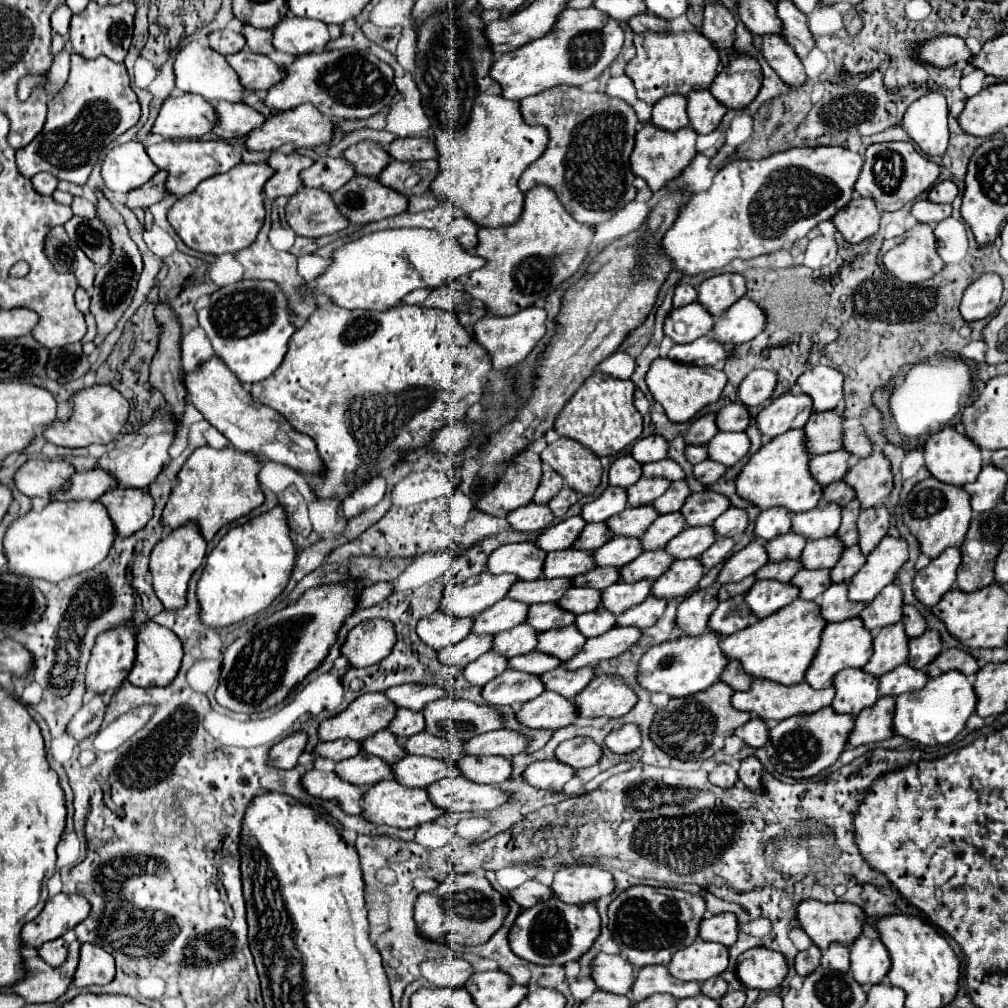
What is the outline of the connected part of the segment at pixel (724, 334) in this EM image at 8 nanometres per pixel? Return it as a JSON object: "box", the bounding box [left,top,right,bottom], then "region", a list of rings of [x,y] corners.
{"box":[712,298,766,344],"region":[[[740,298],[734,302],[722,318],[714,322],[712,334],[714,340],[722,344],[744,344],[756,338],[766,326],[766,316],[764,312],[748,298]]]}

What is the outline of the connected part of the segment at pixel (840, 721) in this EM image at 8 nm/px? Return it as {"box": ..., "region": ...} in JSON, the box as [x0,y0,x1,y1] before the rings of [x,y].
{"box":[770,706,854,778],"region":[[[830,706],[812,714],[792,716],[790,720],[782,720],[774,728],[770,728],[770,740],[772,746],[776,748],[770,760],[778,774],[790,778],[818,776],[822,770],[830,768],[844,754],[852,730],[854,730],[854,718],[834,712],[834,708]]]}

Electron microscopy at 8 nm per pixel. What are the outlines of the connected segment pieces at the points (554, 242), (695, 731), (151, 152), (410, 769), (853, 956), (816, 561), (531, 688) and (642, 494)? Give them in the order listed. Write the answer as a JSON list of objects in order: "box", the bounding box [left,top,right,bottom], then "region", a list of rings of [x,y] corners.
[{"box":[458,188,592,316],"region":[[[534,188],[526,192],[524,212],[516,224],[478,230],[478,248],[474,248],[474,254],[482,256],[486,264],[458,282],[472,298],[480,298],[490,314],[510,316],[532,306],[540,300],[540,294],[544,300],[550,290],[570,278],[586,258],[590,240],[592,228],[574,222],[550,188]]]},{"box":[650,684,750,760],"region":[[[714,684],[704,692],[694,696],[684,696],[678,700],[670,700],[666,708],[658,710],[652,726],[650,738],[672,758],[682,760],[704,760],[724,748],[724,740],[734,734],[736,728],[750,720],[750,712],[738,712],[730,704],[730,696],[734,690],[728,684]]]},{"box":[146,140,240,196],"region":[[[164,140],[160,144],[148,146],[146,148],[150,160],[160,168],[168,172],[166,178],[166,190],[174,196],[184,196],[188,192],[192,192],[202,180],[220,174],[220,172],[228,172],[232,166],[236,166],[240,162],[240,156],[234,152],[234,148],[227,141],[219,140]]]},{"box":[392,756,460,788],"region":[[[406,756],[396,762],[392,770],[398,782],[414,788],[428,788],[446,776],[460,776],[460,772],[446,760],[434,760],[428,756]]]},{"box":[850,936,890,986],"region":[[[858,936],[858,940],[850,944],[850,970],[854,980],[862,986],[882,982],[890,970],[890,956],[886,946],[878,938],[872,940]]]},{"box":[800,536,846,568],"region":[[[830,536],[822,540],[808,540],[800,560],[804,568],[834,568],[844,548],[846,546],[842,544],[842,540],[838,540],[838,536]]]},{"box":[482,670,546,706],"region":[[[506,670],[504,674],[496,676],[482,688],[482,696],[492,706],[514,704],[514,702],[528,702],[540,696],[546,690],[538,676],[530,676],[528,672],[514,672]]]},{"box":[628,476,670,506],"region":[[[642,476],[636,484],[632,484],[628,492],[628,506],[644,506],[652,504],[656,498],[660,498],[670,486],[670,480],[662,478],[646,478]]]}]

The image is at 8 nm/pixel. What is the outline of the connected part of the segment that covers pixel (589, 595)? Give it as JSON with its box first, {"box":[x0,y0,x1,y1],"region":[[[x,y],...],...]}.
{"box":[558,588,602,614],"region":[[[570,588],[570,592],[566,592],[566,596],[562,596],[562,600],[558,600],[558,606],[574,612],[574,614],[584,614],[584,612],[592,612],[600,606],[602,598],[600,592],[596,588]]]}

